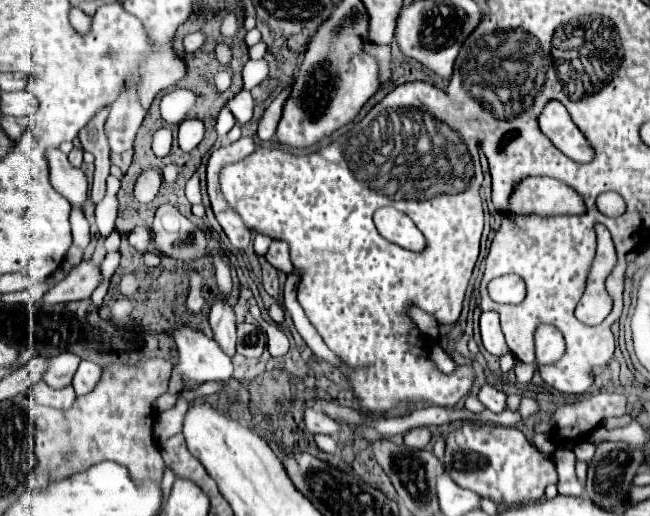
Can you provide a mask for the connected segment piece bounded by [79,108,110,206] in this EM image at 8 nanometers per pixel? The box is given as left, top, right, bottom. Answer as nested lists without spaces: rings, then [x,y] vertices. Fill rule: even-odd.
[[[101,108],[97,116],[79,132],[83,147],[95,157],[95,178],[91,186],[91,202],[97,206],[105,198],[105,178],[109,176],[110,147],[105,136],[105,120],[109,116],[109,108]]]

